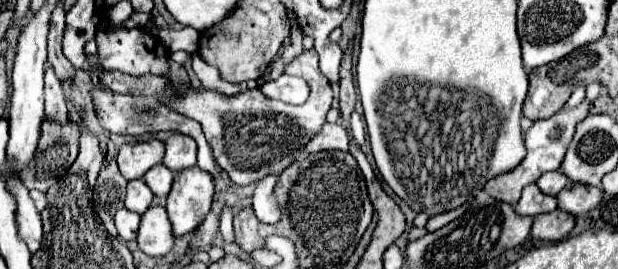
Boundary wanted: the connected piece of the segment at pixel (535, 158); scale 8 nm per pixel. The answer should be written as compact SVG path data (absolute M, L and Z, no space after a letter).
M582 102L574 110L558 110L554 116L550 116L546 120L536 120L530 126L528 134L524 132L524 144L526 144L524 160L516 168L512 168L510 172L504 172L504 174L488 180L488 184L484 186L484 192L490 194L492 198L500 200L500 202L508 202L514 206L520 200L520 192L524 186L536 182L540 174L560 168L560 162L566 154L566 146L574 136L574 128L584 116L588 116L588 110L590 110L590 102Z

